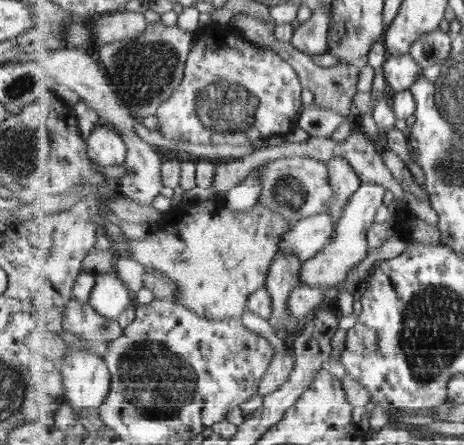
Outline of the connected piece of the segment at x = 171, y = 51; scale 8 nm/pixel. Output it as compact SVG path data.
M151 20L147 31L137 39L99 45L100 63L105 65L106 75L109 73L107 77L111 77L109 83L134 117L157 115L157 109L183 83L195 35L196 31L185 31L176 25L165 26L158 20Z

